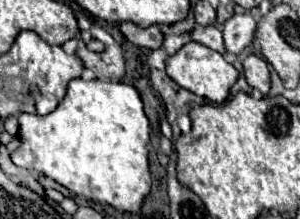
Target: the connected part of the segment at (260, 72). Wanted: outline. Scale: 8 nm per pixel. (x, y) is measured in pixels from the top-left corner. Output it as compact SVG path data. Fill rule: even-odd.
M249 55L243 61L243 69L245 69L247 83L253 89L259 89L263 95L267 95L269 89L271 89L271 73L269 73L267 61L263 57L259 57L259 55Z

